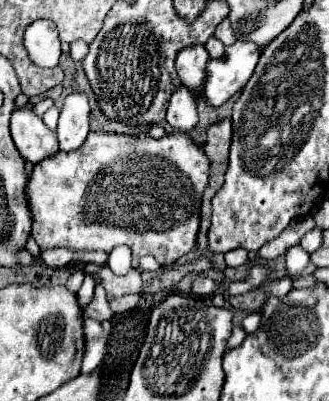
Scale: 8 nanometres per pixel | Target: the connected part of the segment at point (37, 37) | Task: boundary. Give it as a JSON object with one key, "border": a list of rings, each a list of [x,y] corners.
{"border":[[[35,20],[25,30],[25,48],[29,58],[41,68],[55,68],[61,56],[61,42],[51,20]]]}

